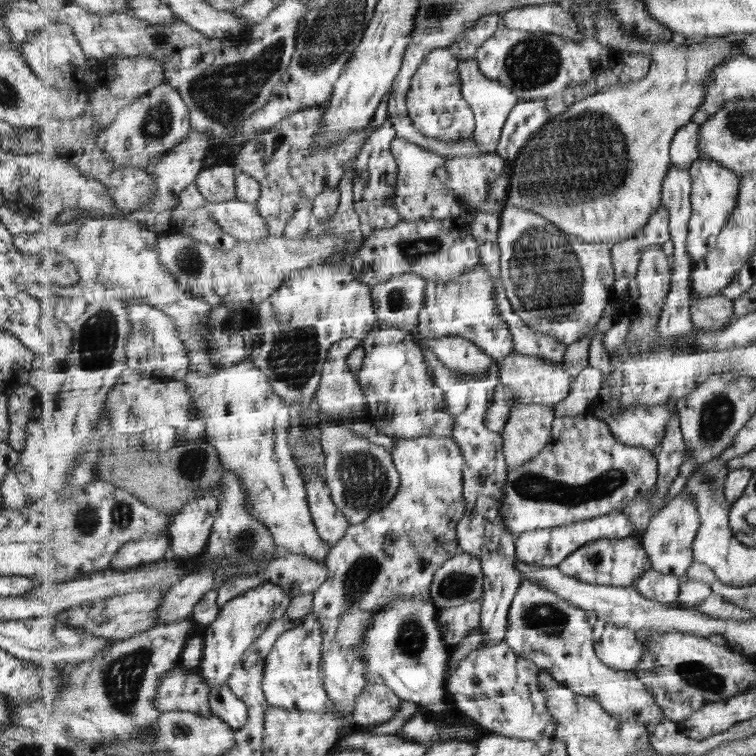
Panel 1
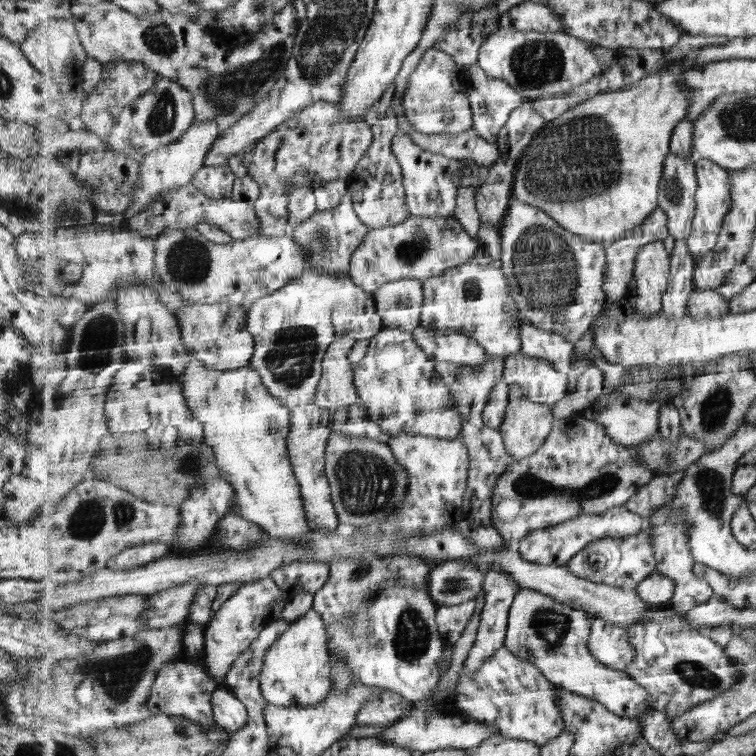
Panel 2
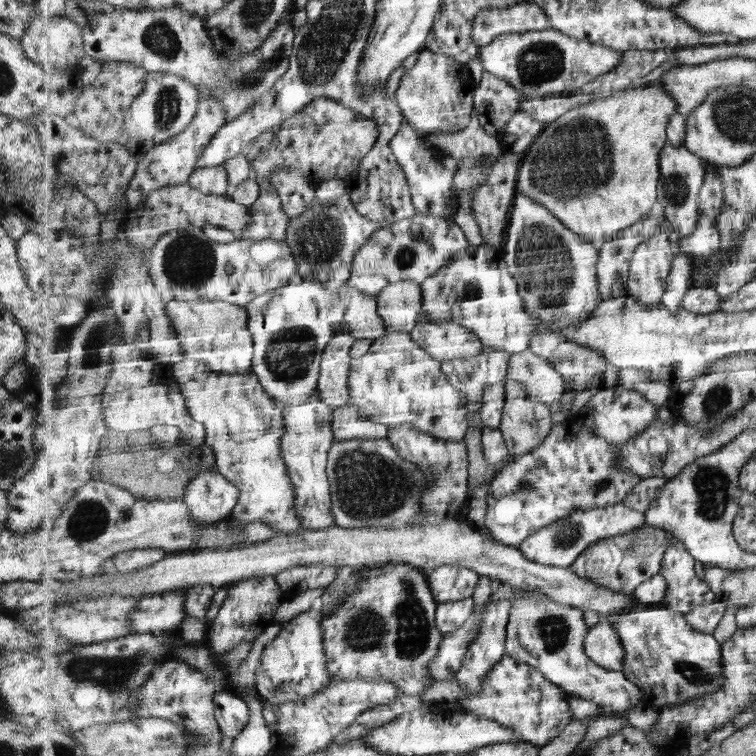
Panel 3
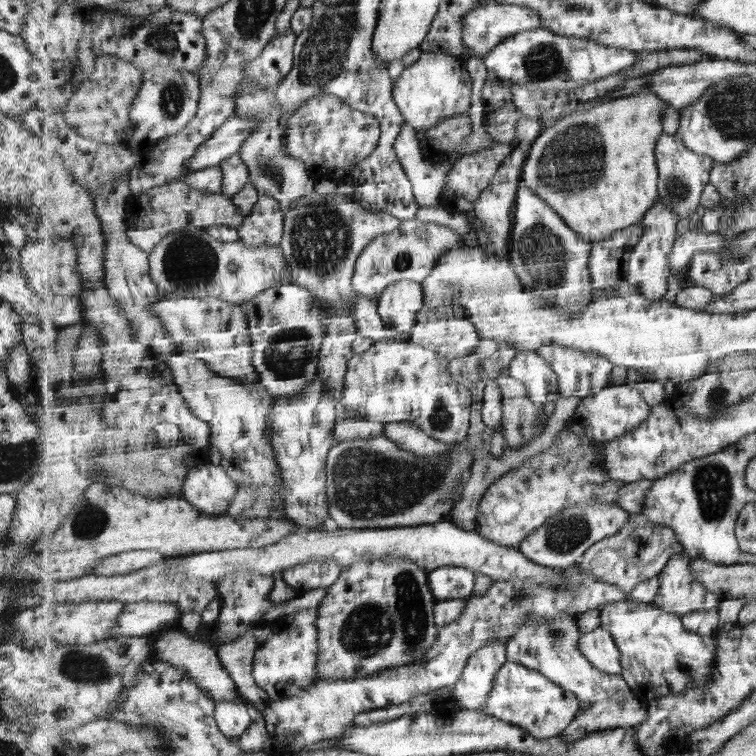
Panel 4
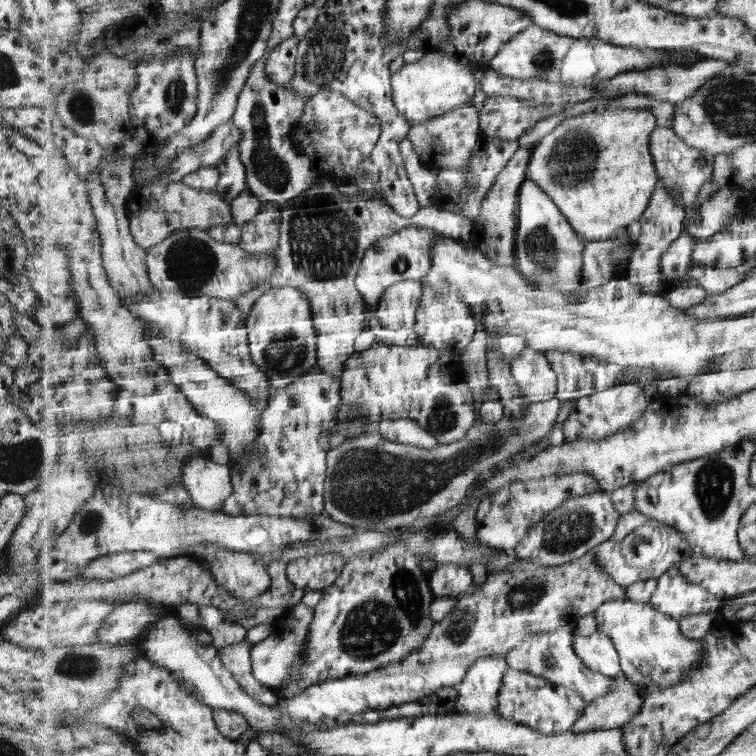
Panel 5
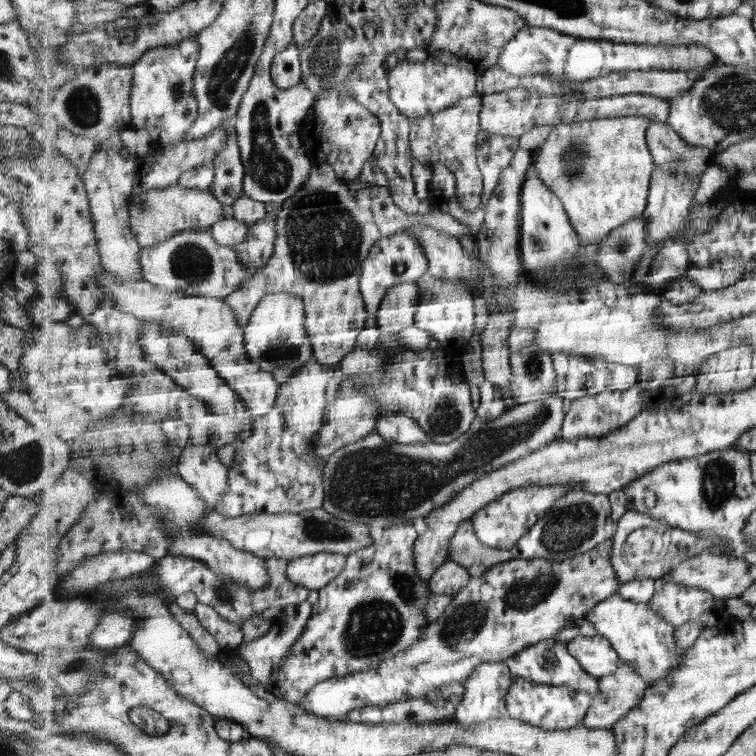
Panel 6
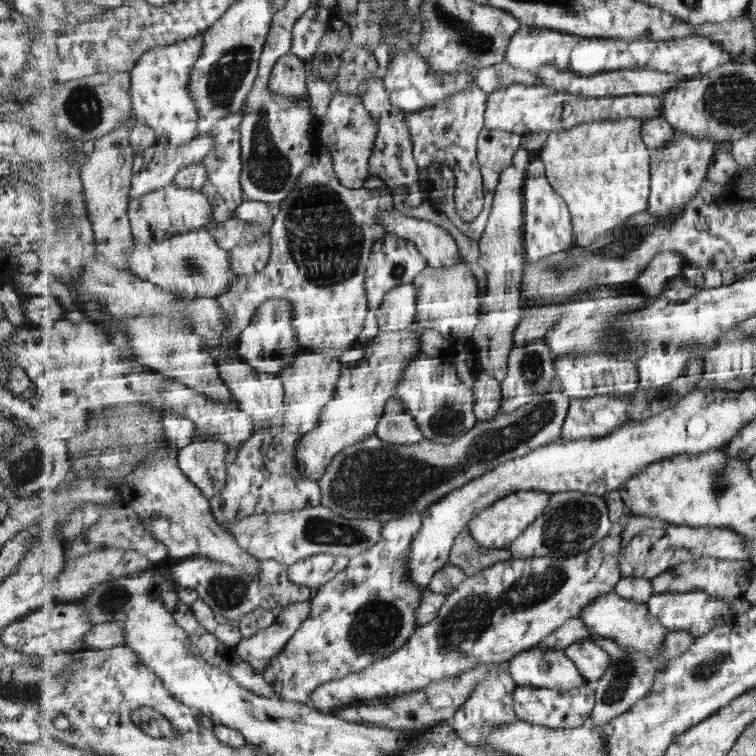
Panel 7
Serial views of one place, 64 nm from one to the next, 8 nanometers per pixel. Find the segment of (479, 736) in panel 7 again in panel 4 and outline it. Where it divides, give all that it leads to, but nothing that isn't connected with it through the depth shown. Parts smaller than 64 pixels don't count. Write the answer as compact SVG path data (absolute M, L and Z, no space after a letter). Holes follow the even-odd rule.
M489 642L469 658L463 676L455 687L458 706L465 710L484 711L487 698L495 686L495 678L507 662L506 646L501 642Z

